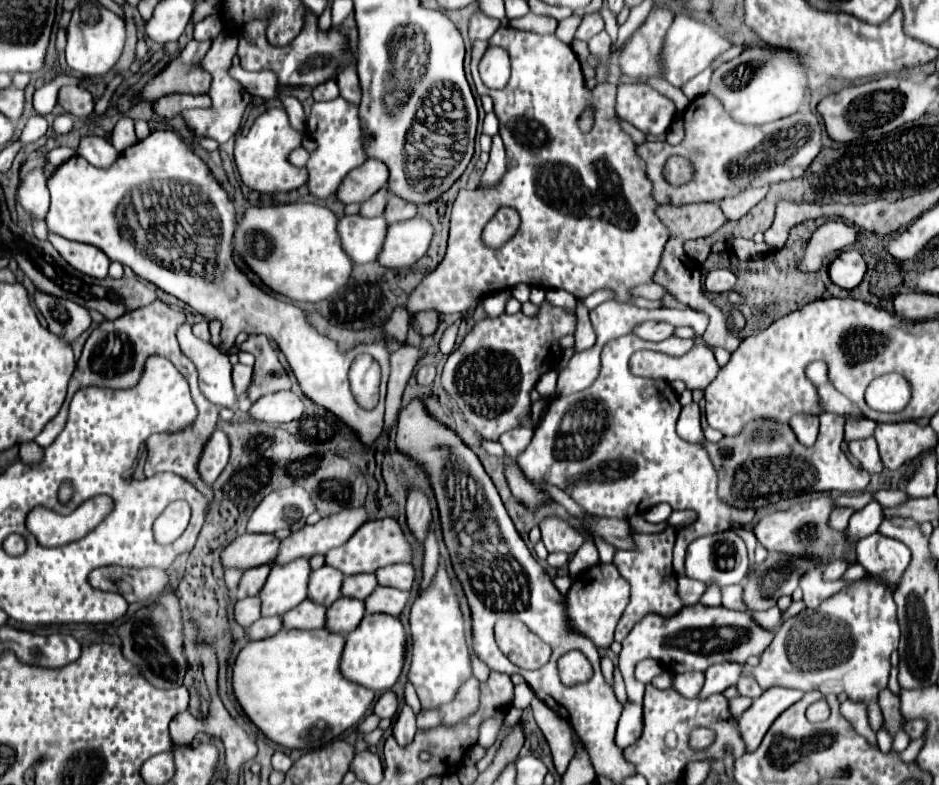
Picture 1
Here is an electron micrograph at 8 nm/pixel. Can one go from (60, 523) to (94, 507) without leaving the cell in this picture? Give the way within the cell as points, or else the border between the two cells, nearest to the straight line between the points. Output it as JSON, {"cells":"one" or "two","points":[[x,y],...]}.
{"cells":"one","points":[[77,517]]}

